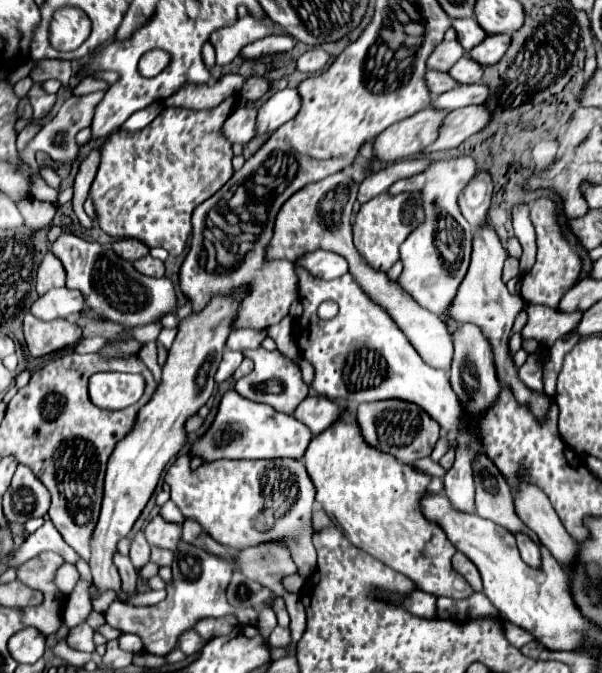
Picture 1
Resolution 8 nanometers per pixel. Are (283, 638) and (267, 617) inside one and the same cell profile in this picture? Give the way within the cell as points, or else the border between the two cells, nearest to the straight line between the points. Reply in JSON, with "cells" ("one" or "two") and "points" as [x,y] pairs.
{"cells":"two","points":[[268,640],[270,634],[274,631],[274,628],[277,627]]}

